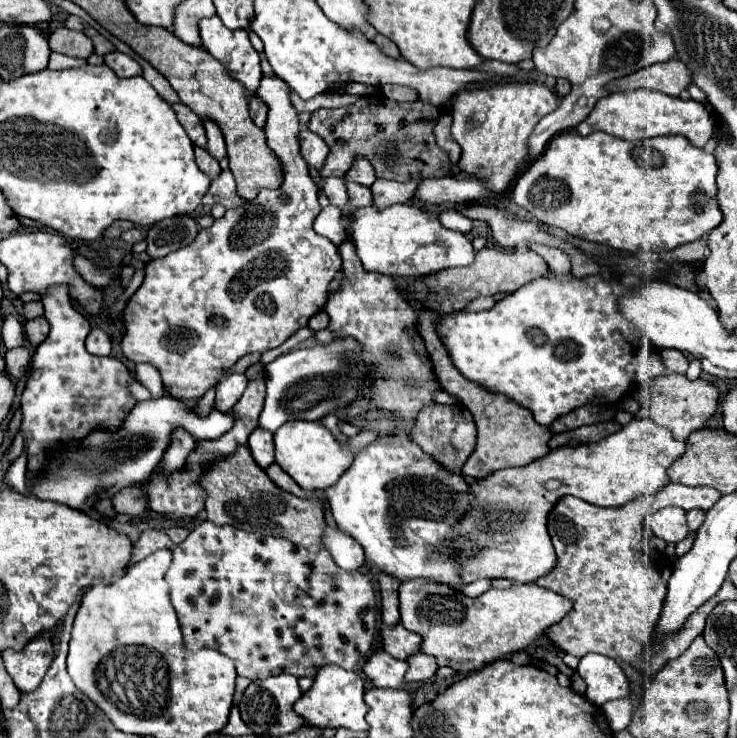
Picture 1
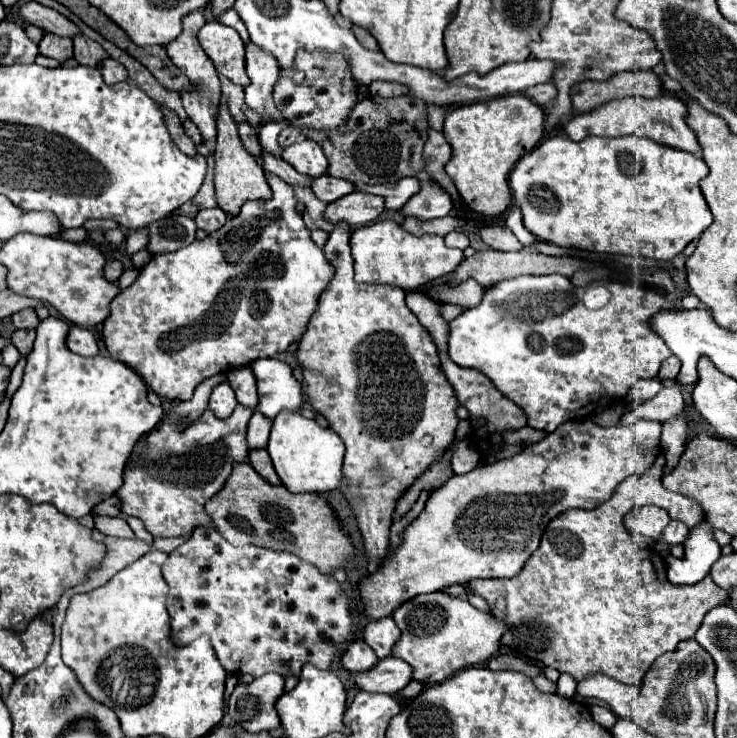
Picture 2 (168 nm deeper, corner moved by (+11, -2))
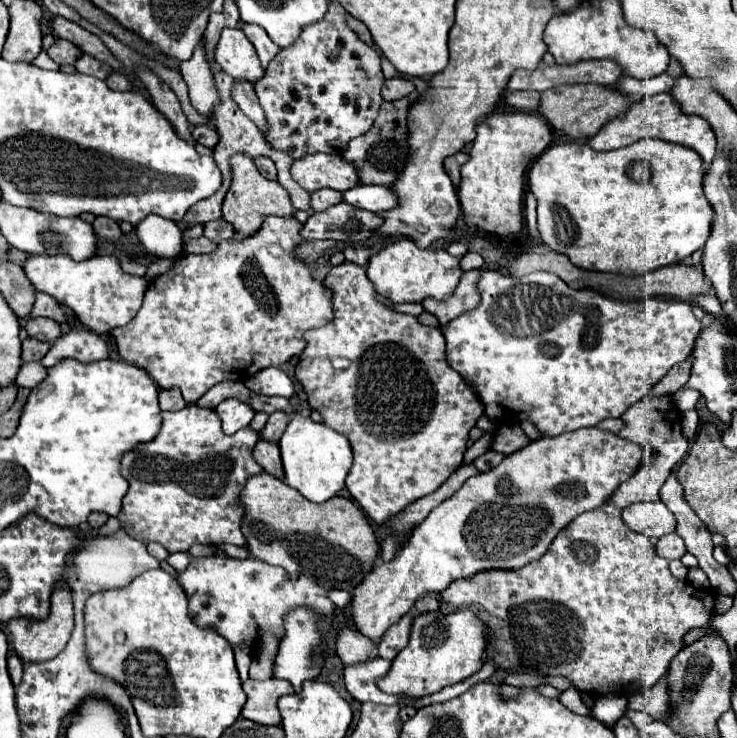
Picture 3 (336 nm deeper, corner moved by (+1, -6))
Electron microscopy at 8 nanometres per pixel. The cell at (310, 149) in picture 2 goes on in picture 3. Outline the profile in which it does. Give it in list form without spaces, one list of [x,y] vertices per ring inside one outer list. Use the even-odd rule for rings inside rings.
[[[307,154],[295,160],[291,166],[291,176],[309,192],[315,192],[319,188],[345,192],[357,184],[355,168],[343,162],[341,156],[333,154]]]

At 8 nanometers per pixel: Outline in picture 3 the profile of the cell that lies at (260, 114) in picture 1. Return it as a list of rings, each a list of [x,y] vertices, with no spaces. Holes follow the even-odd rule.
[[[257,156],[257,158],[255,158],[255,166],[259,168],[259,172],[261,172],[265,178],[277,180],[277,170],[275,170],[275,164],[273,164],[271,158],[267,158],[267,156]]]

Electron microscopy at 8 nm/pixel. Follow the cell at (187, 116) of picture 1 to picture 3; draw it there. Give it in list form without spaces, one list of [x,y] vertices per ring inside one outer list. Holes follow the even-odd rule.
[[[201,124],[201,126],[195,126],[195,128],[193,128],[193,138],[195,138],[199,144],[209,146],[209,148],[215,148],[215,144],[219,142],[217,130],[215,130],[211,124]]]

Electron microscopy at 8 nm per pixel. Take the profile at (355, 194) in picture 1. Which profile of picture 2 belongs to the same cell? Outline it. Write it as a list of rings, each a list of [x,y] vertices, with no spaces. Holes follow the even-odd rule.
[[[337,226],[323,252],[325,252],[325,258],[327,262],[335,268],[335,274],[329,282],[329,286],[325,288],[325,292],[321,294],[319,298],[319,308],[317,312],[311,316],[311,322],[305,330],[305,334],[301,336],[299,340],[299,346],[297,346],[297,360],[303,368],[303,382],[305,382],[305,394],[307,394],[307,400],[309,404],[327,418],[329,422],[329,428],[335,430],[341,440],[345,442],[345,460],[343,460],[343,486],[341,486],[341,492],[349,498],[349,494],[357,494],[357,498],[361,498],[361,502],[357,502],[357,510],[355,510],[355,516],[357,516],[357,524],[359,524],[359,530],[365,538],[365,548],[367,548],[367,556],[369,556],[369,562],[373,566],[377,566],[385,556],[387,556],[387,546],[389,546],[389,528],[393,524],[393,512],[395,512],[395,504],[397,500],[407,492],[407,488],[411,488],[411,484],[433,464],[437,462],[447,450],[449,446],[453,444],[455,440],[455,428],[457,428],[457,408],[459,408],[459,400],[455,396],[455,390],[453,386],[449,384],[449,380],[445,378],[445,372],[441,370],[441,362],[439,362],[439,354],[437,354],[437,346],[431,342],[433,338],[429,338],[429,332],[421,326],[421,322],[417,320],[417,316],[405,306],[405,292],[401,288],[393,288],[393,286],[385,286],[385,284],[357,284],[353,280],[353,258],[351,258],[351,250],[349,250],[349,232],[351,228],[349,226]]]

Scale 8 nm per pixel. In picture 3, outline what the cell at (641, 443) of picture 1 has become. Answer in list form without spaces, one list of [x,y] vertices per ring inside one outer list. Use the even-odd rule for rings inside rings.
[[[597,426],[563,432],[555,438],[539,438],[505,456],[497,468],[465,480],[451,498],[433,508],[429,516],[413,528],[407,544],[391,562],[379,564],[365,576],[365,580],[353,590],[351,608],[355,626],[361,634],[379,642],[385,630],[411,612],[415,602],[425,594],[443,592],[453,580],[473,578],[485,570],[519,570],[529,562],[539,560],[549,550],[553,538],[575,516],[599,508],[619,484],[629,480],[639,470],[641,458],[643,448],[639,444]]]

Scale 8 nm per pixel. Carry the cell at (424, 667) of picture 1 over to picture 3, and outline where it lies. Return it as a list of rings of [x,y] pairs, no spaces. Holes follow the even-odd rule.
[[[375,658],[375,662],[365,662],[363,666],[347,666],[345,668],[345,674],[343,674],[345,676],[345,686],[351,692],[351,696],[355,700],[359,700],[359,702],[375,702],[375,704],[385,704],[385,706],[399,704],[399,700],[401,700],[399,694],[385,694],[377,686],[377,680],[383,678],[389,668],[391,668],[391,662],[389,660],[383,660],[383,658]]]

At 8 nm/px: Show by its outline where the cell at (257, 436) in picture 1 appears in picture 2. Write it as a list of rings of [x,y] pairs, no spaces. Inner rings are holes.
[[[253,412],[247,428],[247,442],[249,450],[253,448],[265,448],[271,432],[271,420],[267,420],[261,412]]]

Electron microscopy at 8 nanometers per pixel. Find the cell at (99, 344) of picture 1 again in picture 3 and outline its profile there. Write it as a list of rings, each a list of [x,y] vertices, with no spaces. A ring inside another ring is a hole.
[[[71,328],[63,334],[41,360],[43,366],[53,366],[61,358],[75,358],[81,362],[95,362],[107,358],[107,344],[91,330]]]

